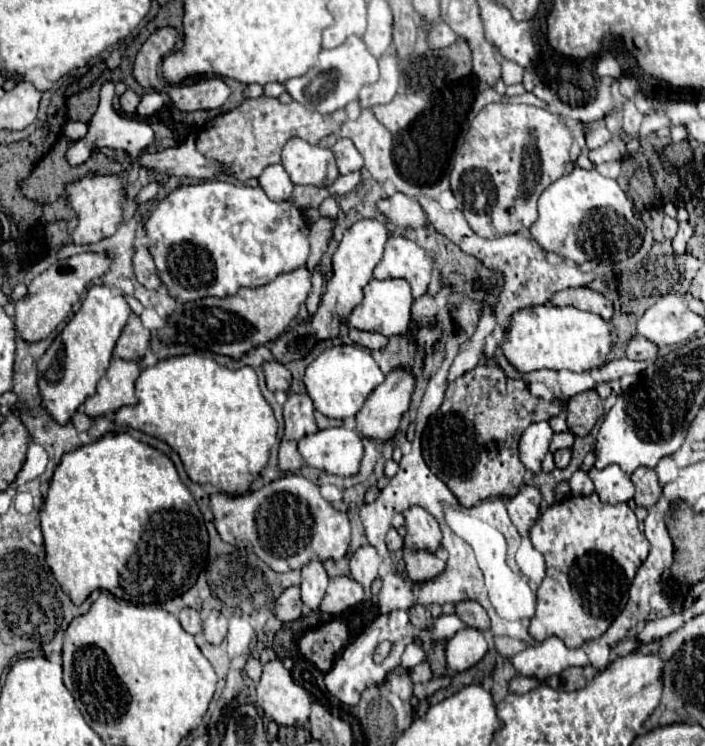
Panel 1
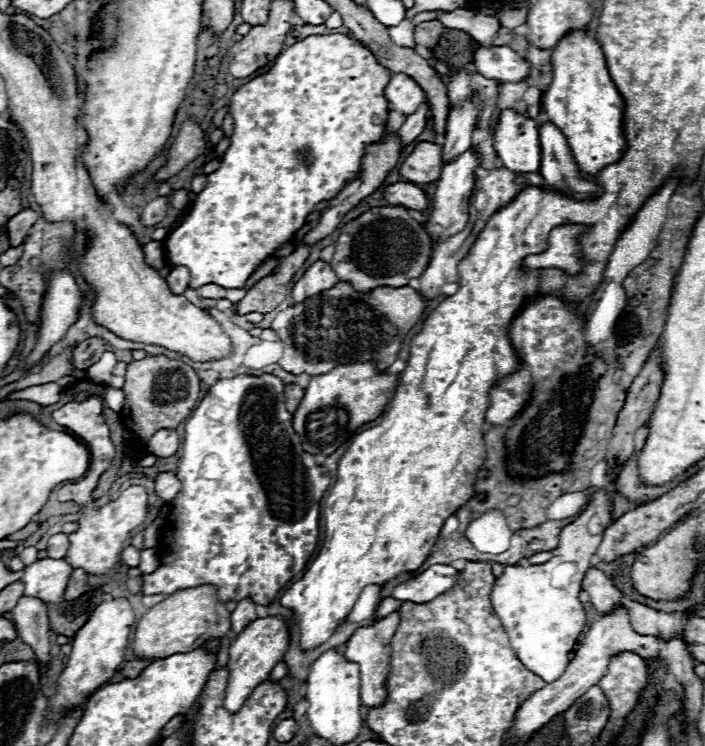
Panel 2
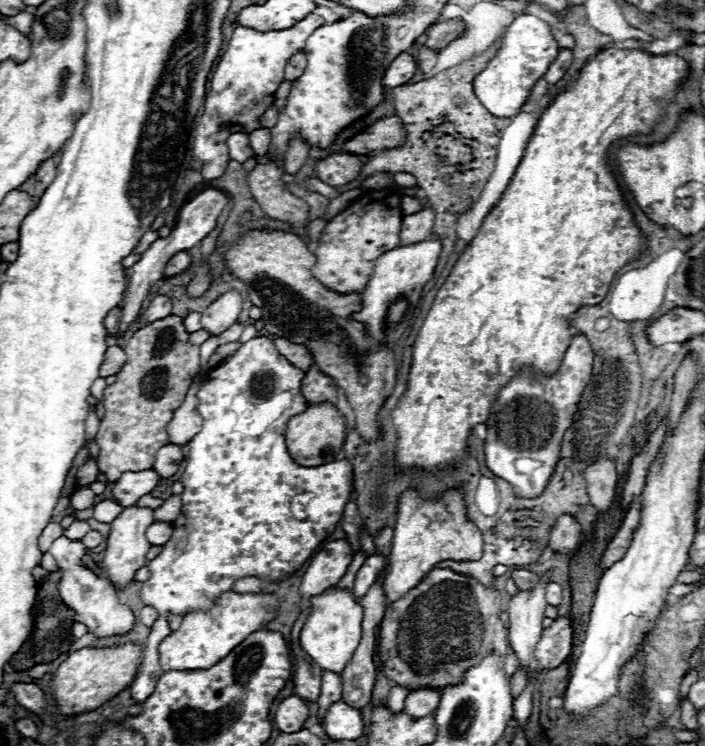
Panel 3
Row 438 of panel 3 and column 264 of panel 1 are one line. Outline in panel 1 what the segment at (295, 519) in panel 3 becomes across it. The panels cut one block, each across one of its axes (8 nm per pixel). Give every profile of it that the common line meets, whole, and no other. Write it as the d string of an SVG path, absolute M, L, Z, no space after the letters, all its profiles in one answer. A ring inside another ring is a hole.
M206 180L174 188L144 222L144 232L154 242L150 256L154 258L156 274L158 278L162 276L162 284L178 302L194 302L206 296L226 298L244 286L264 286L278 274L302 266L310 254L310 226L300 208L292 202L272 202L262 188L238 186L226 180Z

